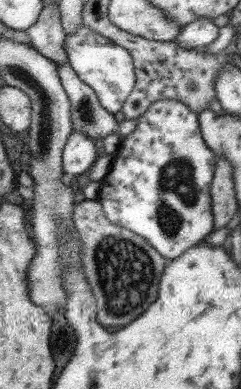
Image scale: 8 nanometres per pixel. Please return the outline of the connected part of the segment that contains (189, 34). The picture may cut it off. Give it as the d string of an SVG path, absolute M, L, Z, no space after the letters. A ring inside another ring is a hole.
M202 17L182 28L174 41L184 49L207 47L219 38L220 28L212 17Z

